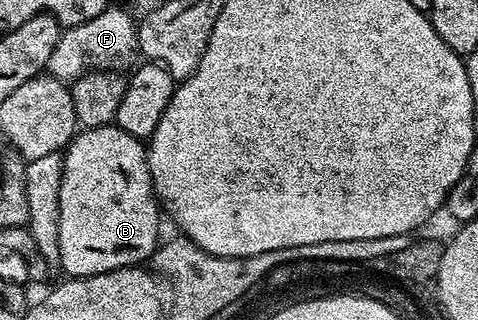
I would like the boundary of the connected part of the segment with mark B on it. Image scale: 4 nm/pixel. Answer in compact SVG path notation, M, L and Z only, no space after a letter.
M112 123L105 127L93 127L76 132L75 136L67 144L62 154L63 170L61 171L61 187L59 188L59 265L64 269L68 278L92 277L101 275L105 271L117 271L121 267L139 265L146 262L160 244L159 217L161 218L161 206L155 196L155 188L149 175L149 163L147 162L147 150L144 142L138 137L129 135L118 125Z

